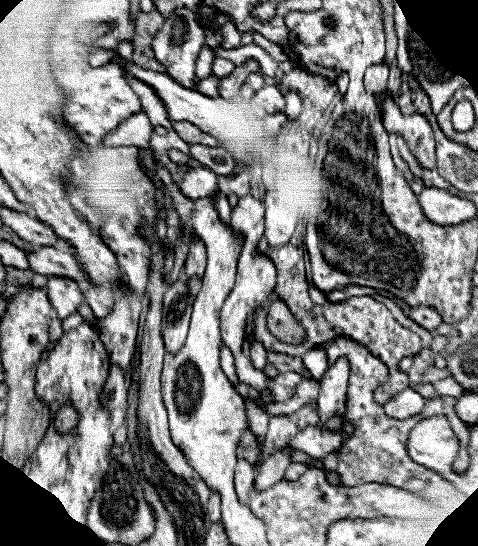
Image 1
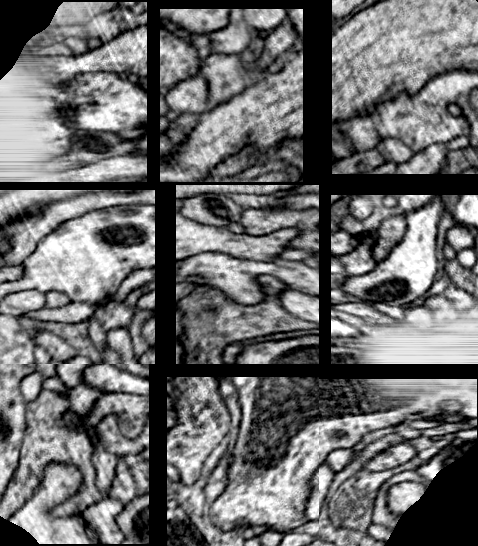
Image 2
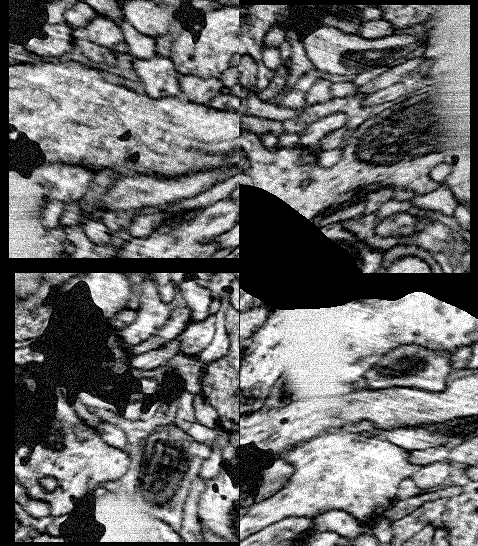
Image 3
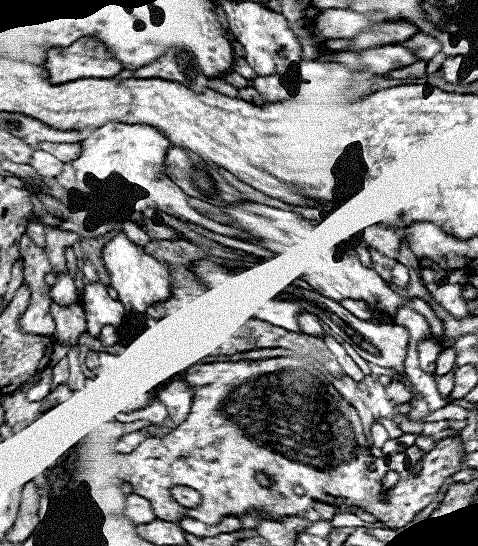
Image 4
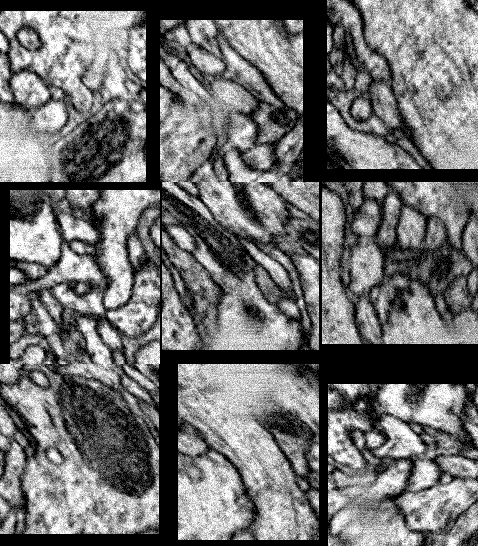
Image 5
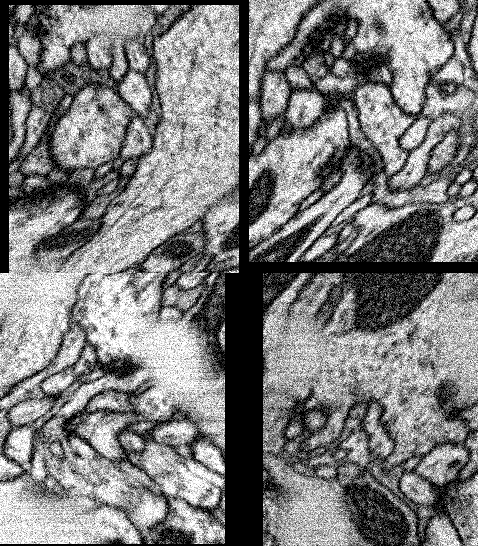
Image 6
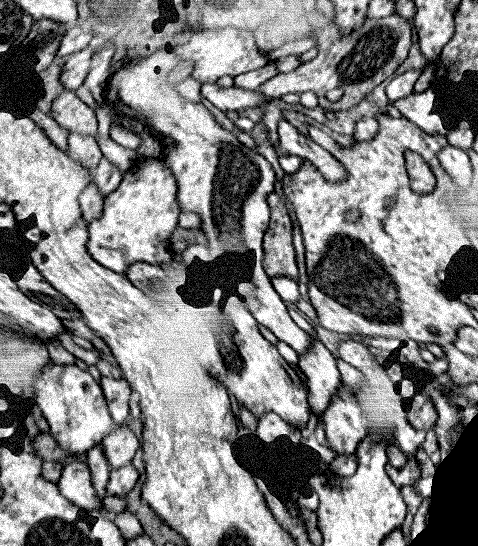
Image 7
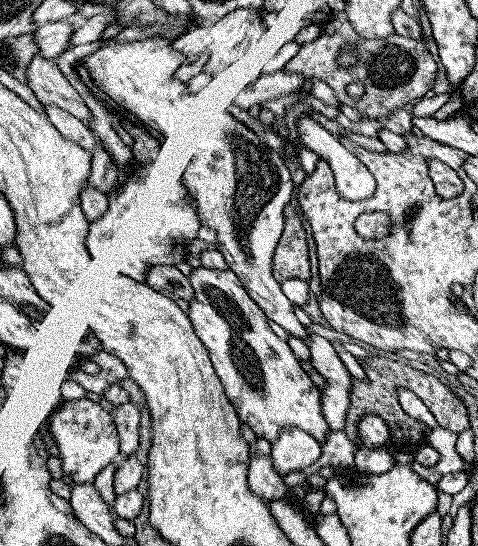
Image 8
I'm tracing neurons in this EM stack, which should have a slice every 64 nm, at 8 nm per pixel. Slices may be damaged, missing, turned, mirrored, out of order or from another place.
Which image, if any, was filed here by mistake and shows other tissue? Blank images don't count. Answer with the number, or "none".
none

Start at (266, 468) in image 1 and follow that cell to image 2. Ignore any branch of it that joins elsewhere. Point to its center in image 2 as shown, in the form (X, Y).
(58, 349)

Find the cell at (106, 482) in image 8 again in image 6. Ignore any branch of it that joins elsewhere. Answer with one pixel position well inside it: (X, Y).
(119, 64)

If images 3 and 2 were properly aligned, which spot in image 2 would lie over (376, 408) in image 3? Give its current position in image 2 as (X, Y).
(38, 200)

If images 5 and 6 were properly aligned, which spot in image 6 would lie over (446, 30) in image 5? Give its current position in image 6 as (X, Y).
(189, 51)

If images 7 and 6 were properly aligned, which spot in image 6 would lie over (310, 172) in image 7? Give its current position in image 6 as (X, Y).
(326, 387)

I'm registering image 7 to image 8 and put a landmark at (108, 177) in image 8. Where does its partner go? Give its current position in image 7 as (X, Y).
(110, 189)

